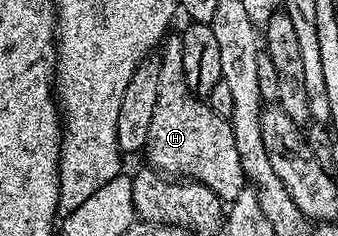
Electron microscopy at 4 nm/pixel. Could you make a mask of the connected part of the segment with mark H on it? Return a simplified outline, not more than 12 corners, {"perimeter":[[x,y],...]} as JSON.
{"perimeter":[[180,36],[158,56],[147,163],[234,201],[231,123],[192,95]]}

